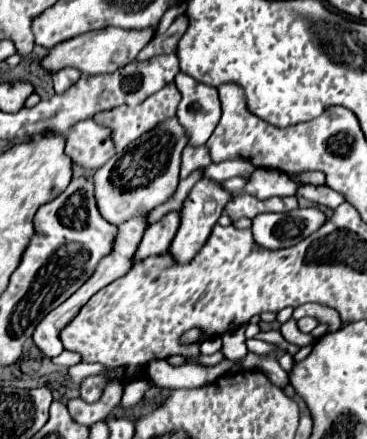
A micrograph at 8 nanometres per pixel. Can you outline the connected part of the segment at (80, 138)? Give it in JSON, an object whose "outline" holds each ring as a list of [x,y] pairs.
{"outline":[[[94,119],[76,123],[66,137],[66,153],[86,169],[102,167],[114,155],[112,129],[96,125]]]}

